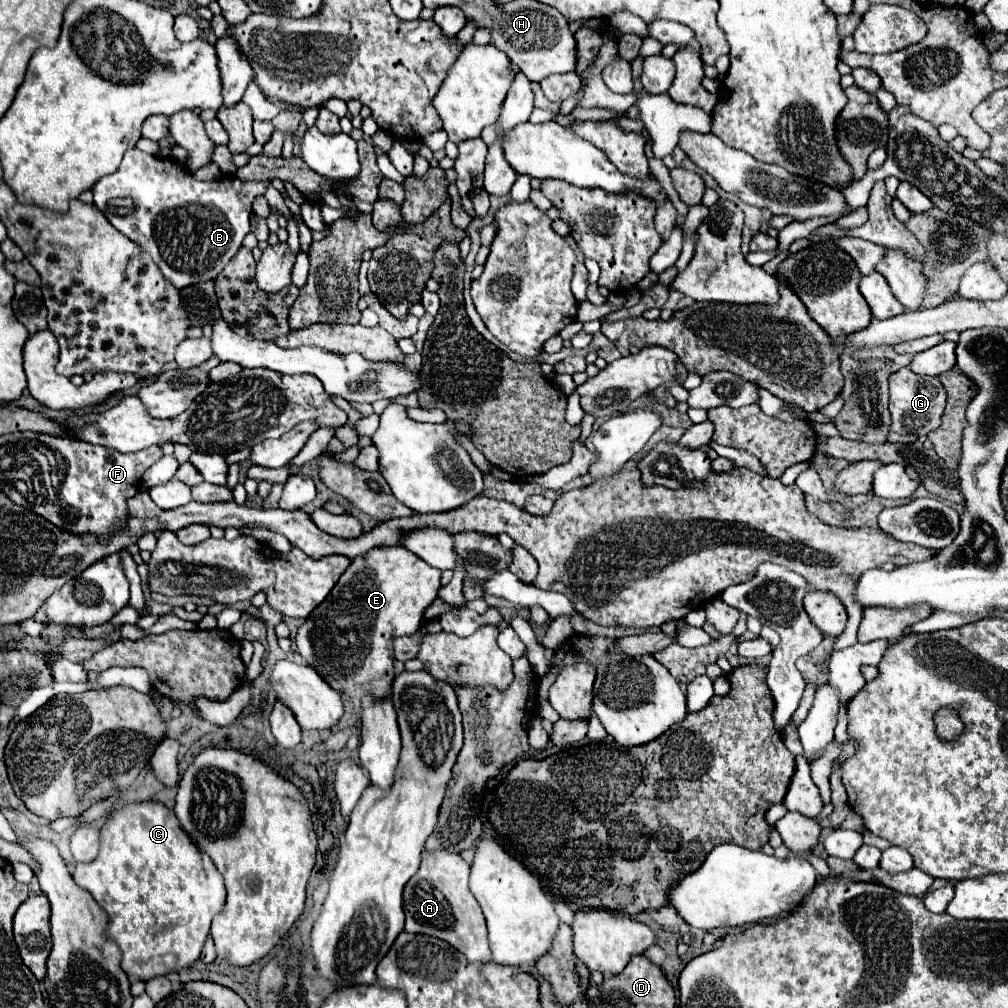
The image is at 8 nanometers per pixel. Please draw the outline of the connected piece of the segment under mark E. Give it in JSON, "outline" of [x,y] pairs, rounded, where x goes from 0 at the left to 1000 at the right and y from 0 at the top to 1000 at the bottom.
{"outline":[[[402,542],[368,546],[348,558],[332,583],[326,587],[326,591],[307,609],[303,619],[297,623],[293,633],[297,649],[330,685],[338,687],[342,708],[358,708],[358,696],[362,690],[376,694],[388,688],[388,679],[392,673],[390,635],[396,631],[408,631],[416,625],[420,617],[420,607],[424,605],[424,601],[430,599],[438,583],[436,573],[438,567],[434,563],[426,562],[424,558],[402,546]]]}

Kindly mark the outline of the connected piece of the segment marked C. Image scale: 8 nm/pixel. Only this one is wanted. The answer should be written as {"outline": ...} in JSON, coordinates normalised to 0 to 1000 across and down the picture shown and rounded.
{"outline":[[[136,796],[118,802],[110,808],[106,817],[100,821],[98,849],[88,857],[76,857],[72,865],[74,875],[88,883],[94,895],[106,905],[108,919],[104,931],[114,935],[120,944],[120,960],[128,972],[150,972],[168,964],[178,964],[189,958],[207,929],[209,913],[223,899],[223,873],[203,845],[189,835],[180,823],[176,810],[158,796]]]}

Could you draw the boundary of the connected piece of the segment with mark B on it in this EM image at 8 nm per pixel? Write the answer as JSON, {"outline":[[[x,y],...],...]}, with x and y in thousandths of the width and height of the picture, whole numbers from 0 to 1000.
{"outline":[[[130,147],[124,151],[116,171],[98,177],[90,188],[94,204],[102,210],[102,214],[120,232],[138,242],[174,286],[184,286],[189,282],[213,278],[221,264],[235,252],[241,236],[247,232],[249,202],[253,194],[263,192],[263,185],[265,181],[239,181],[233,175],[199,181],[172,157],[156,157],[152,153],[140,151],[138,147]]]}

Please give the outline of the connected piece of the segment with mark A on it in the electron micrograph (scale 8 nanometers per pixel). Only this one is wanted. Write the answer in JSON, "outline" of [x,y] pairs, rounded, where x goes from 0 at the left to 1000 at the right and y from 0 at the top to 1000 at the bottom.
{"outline":[[[441,843],[420,845],[420,855],[414,867],[406,873],[400,885],[402,923],[410,927],[424,927],[445,935],[451,942],[461,946],[465,954],[487,954],[483,937],[483,921],[479,905],[465,883],[467,859],[455,849]]]}

